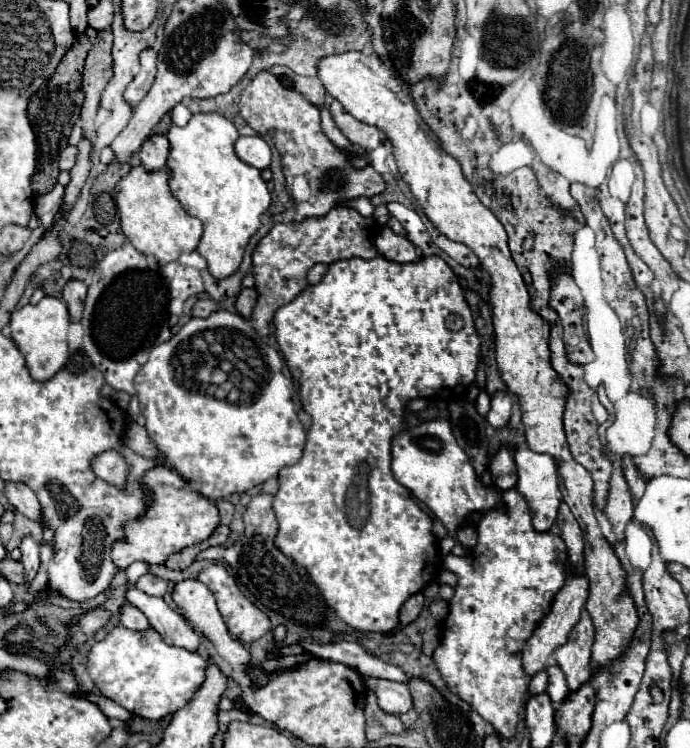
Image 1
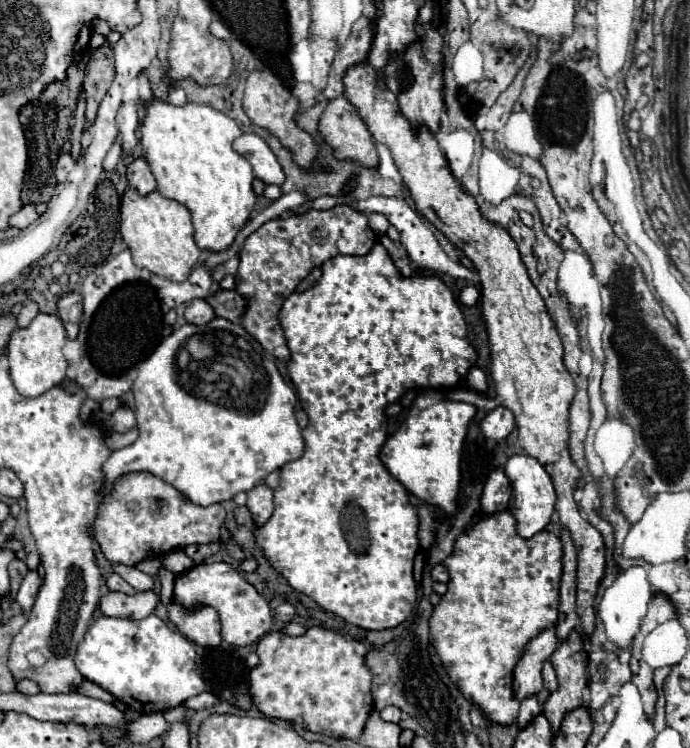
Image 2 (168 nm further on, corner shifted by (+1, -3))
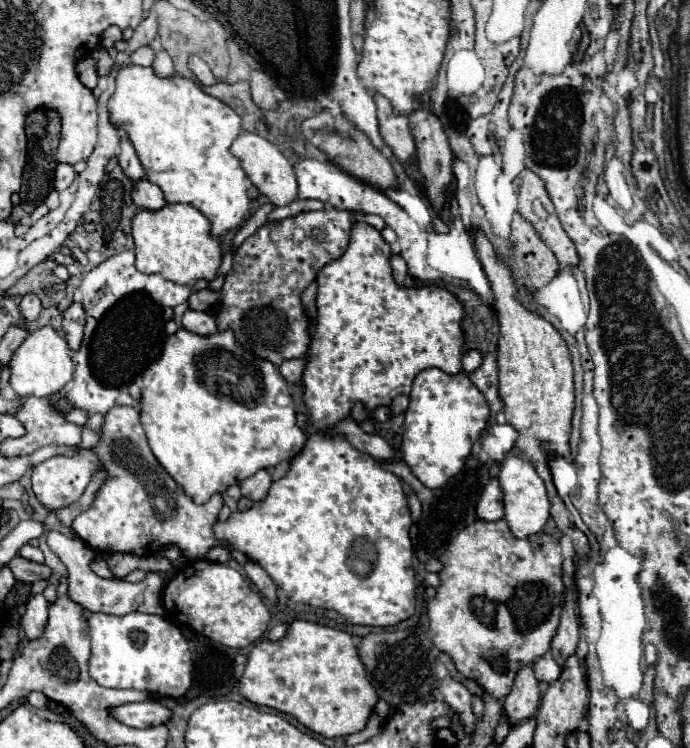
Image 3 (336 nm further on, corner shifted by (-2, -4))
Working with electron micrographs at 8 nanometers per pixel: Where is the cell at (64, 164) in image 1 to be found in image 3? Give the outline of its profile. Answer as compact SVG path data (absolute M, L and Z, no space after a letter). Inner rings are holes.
M59 164L55 170L55 188L65 190L73 182L73 178L75 178L73 166L71 164Z

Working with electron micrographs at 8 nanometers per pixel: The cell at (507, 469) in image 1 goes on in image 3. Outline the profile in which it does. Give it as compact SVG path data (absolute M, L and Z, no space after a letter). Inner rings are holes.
M491 478L489 484L485 486L477 502L477 516L489 522L503 518L503 492L497 478Z

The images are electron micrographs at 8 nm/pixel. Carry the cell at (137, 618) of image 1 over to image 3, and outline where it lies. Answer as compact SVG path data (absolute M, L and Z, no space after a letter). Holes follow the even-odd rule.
M49 530L47 532L47 544L61 558L61 562L67 564L69 596L77 604L81 604L85 610L89 610L89 612L103 612L103 614L115 614L115 616L123 616L123 614L129 614L129 612L145 612L145 614L159 614L161 616L165 612L163 606L161 606L163 580L159 578L159 574L149 572L147 578L143 582L137 582L137 584L105 580L105 578L99 578L89 568L93 552L91 552L91 548L83 540L67 538L65 534L61 534L57 530Z

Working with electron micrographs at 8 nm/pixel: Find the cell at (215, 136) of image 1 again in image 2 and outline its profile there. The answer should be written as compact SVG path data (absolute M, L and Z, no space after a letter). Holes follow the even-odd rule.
M152 97L144 109L146 117L138 127L142 159L150 165L156 177L156 191L190 209L194 239L200 249L222 251L230 247L256 203L252 191L252 167L232 149L234 139L242 135L240 127L222 111L190 101L184 105L172 105Z

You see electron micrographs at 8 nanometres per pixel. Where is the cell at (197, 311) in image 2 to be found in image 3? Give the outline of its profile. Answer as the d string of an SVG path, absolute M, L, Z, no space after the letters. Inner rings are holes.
M189 308L183 314L183 328L189 330L189 332L193 332L193 334L207 336L207 334L213 334L217 330L217 322L215 322L215 318L211 314Z

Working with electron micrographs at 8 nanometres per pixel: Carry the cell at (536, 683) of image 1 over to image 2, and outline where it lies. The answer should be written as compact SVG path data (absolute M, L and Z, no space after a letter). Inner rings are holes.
M528 697L520 703L520 715L518 715L518 727L524 729L526 725L530 725L530 721L534 717L540 715L540 703L538 697Z

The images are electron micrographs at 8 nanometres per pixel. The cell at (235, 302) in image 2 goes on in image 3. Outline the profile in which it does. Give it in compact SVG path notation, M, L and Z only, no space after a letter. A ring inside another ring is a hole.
M205 288L205 290L197 290L189 296L189 308L193 310L209 310L209 306L219 302L219 292Z

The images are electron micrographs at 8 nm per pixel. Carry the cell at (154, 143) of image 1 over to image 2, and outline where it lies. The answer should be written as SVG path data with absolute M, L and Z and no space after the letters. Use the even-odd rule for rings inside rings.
M142 157L134 159L134 163L128 165L128 173L126 173L126 177L128 177L130 187L134 187L140 195L148 195L148 193L152 193L152 191L156 189L154 175L152 175L148 163L146 163Z

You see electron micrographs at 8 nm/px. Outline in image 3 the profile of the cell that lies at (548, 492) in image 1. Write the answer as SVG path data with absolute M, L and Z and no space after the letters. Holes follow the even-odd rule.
M511 456L501 464L501 472L499 472L499 484L503 488L503 504L505 504L505 520L513 532L515 538L527 538L531 534L541 532L541 528L545 526L547 518L549 518L549 510L551 510L551 500L547 496L547 488L543 484L543 480L537 476L535 468L519 458L519 456Z

